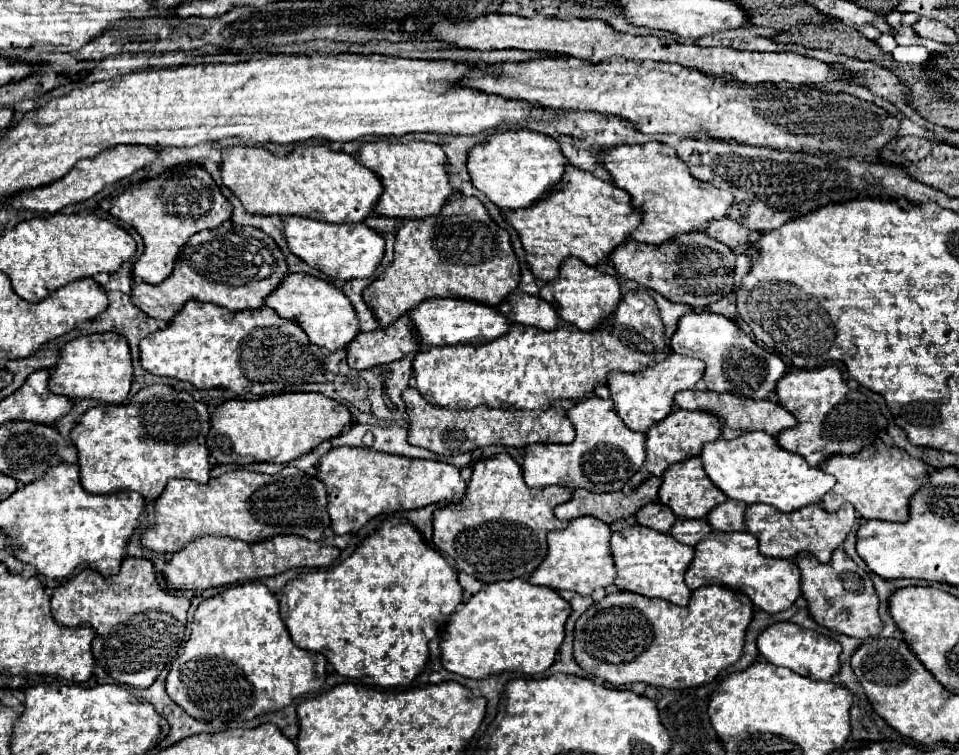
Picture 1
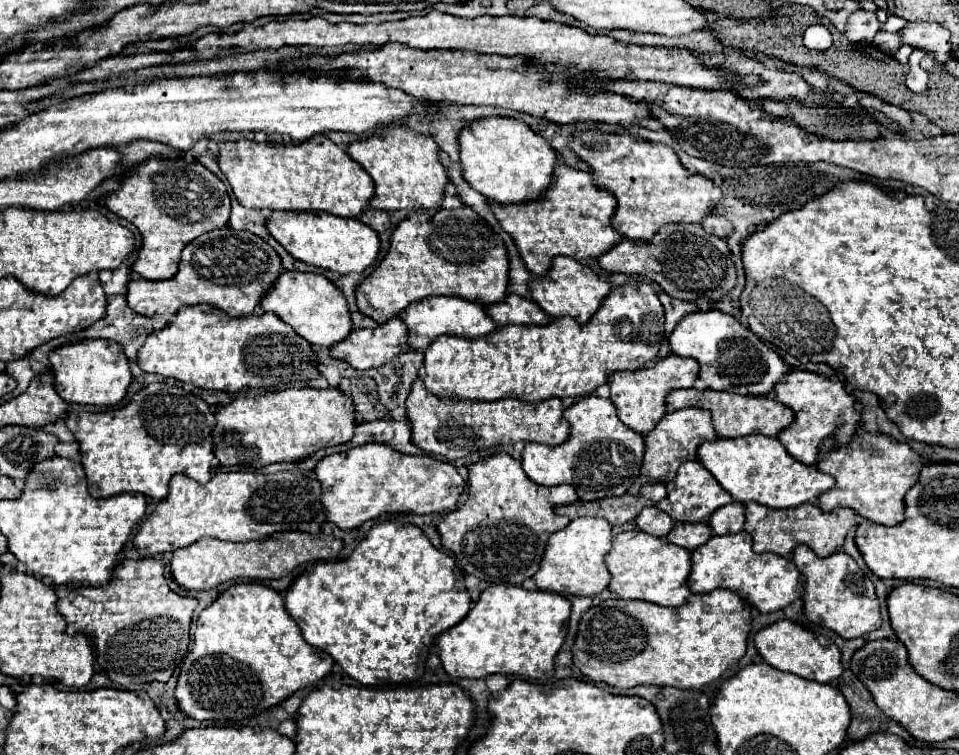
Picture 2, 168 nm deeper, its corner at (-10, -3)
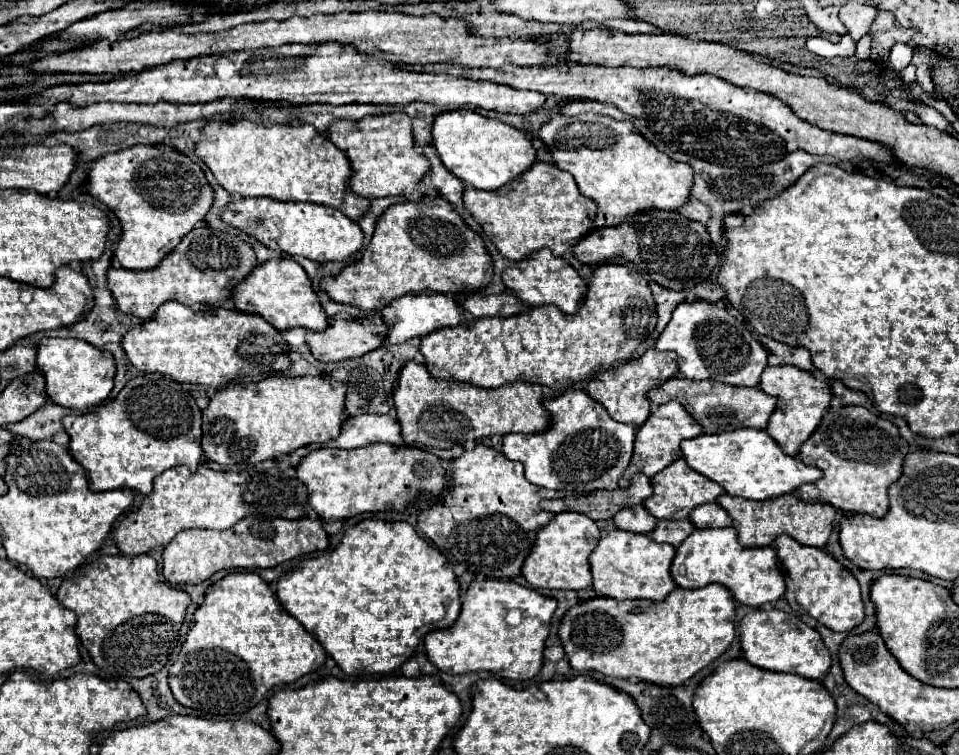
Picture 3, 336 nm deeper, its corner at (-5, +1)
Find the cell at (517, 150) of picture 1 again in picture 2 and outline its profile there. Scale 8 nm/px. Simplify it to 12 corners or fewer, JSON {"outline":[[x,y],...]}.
{"outline":[[527,123],[459,131],[463,179],[515,205],[549,187],[557,155]]}

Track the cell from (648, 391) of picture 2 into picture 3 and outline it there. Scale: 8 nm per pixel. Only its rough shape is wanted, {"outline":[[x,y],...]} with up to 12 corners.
{"outline":[[648,349],[598,373],[586,393],[612,419],[640,427],[648,391],[672,379],[678,355]]}

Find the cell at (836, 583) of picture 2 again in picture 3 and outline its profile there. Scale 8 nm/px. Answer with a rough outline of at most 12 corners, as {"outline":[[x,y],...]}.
{"outline":[[776,539],[786,601],[832,631],[864,621],[856,577],[826,549]]}

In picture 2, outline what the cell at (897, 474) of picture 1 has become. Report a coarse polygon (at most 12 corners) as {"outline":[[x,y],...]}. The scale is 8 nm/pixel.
{"outline":[[857,431],[819,447],[835,477],[823,509],[899,525],[923,459],[907,443]]}

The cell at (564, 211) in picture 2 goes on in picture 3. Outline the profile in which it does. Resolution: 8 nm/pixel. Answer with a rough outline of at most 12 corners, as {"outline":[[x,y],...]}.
{"outline":[[536,161],[464,203],[500,253],[560,257],[594,231],[596,203]]}

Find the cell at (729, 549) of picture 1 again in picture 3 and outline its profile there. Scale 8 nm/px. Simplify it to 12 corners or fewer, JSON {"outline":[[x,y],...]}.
{"outline":[[734,527],[696,529],[676,549],[678,587],[720,583],[750,607],[786,581],[774,547]]}

